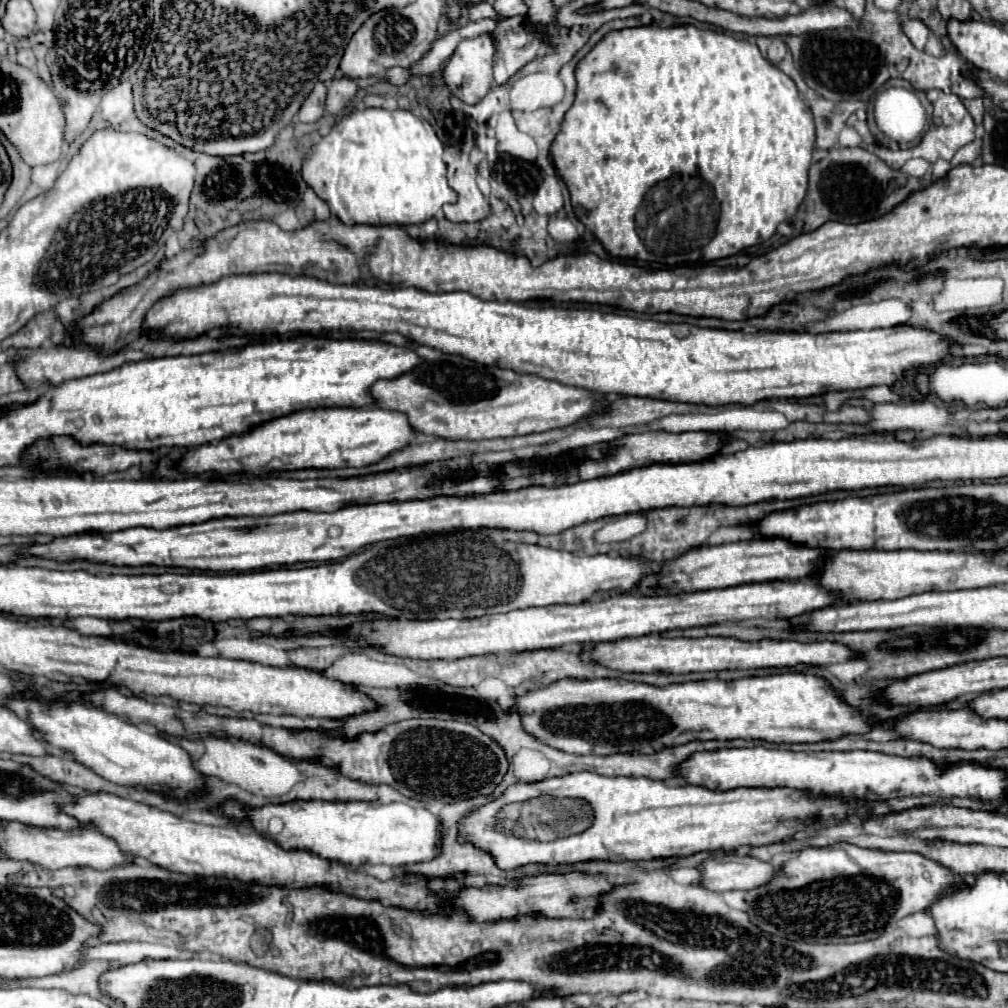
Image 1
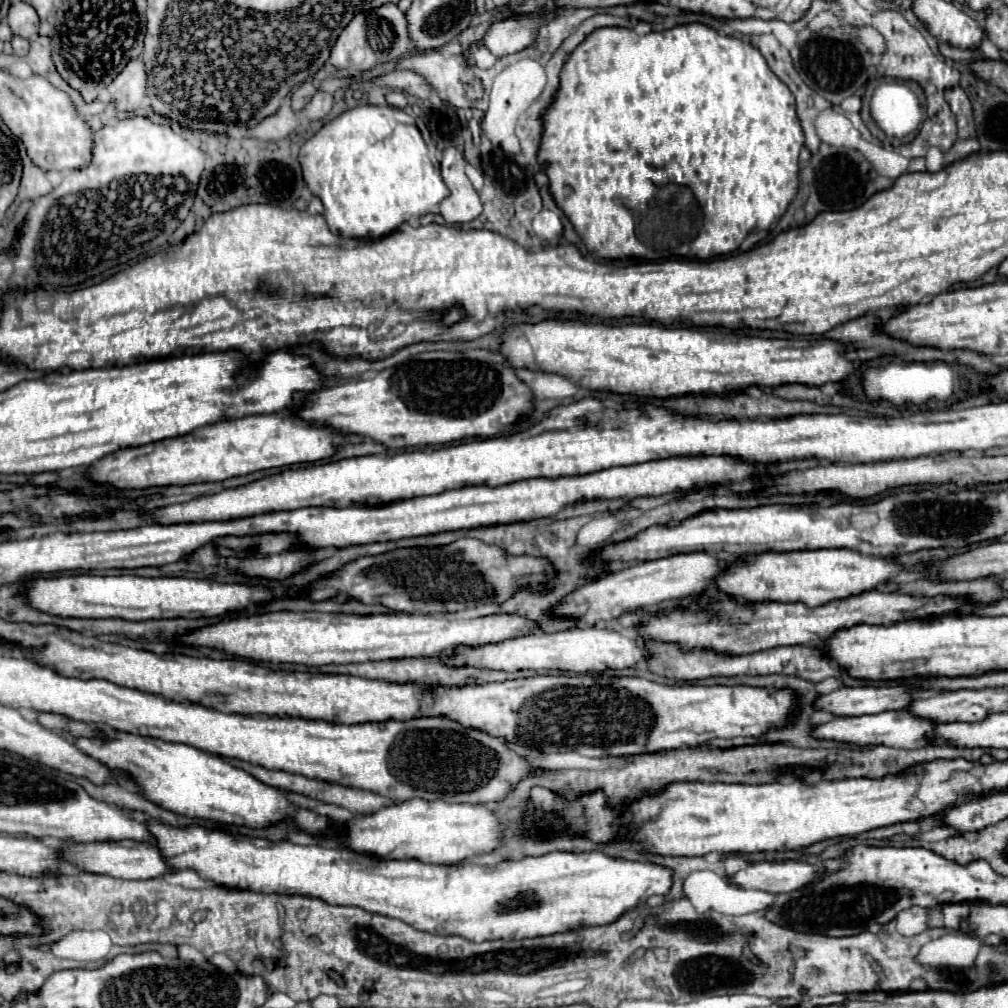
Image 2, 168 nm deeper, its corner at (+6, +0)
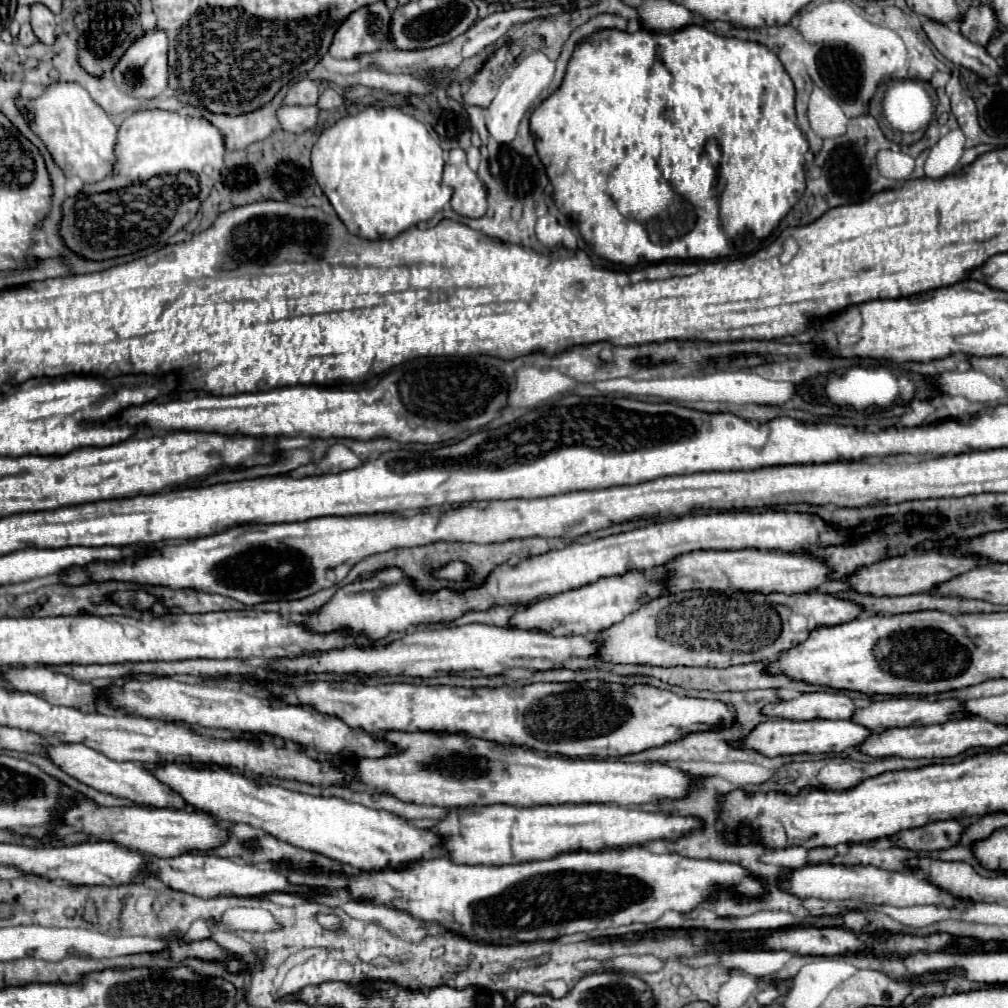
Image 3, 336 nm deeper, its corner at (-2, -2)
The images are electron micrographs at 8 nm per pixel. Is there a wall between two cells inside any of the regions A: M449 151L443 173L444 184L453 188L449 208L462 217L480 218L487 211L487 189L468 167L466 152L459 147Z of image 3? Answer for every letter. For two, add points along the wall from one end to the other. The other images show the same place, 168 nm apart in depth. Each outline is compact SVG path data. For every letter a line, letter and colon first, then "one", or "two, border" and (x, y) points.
A: one

